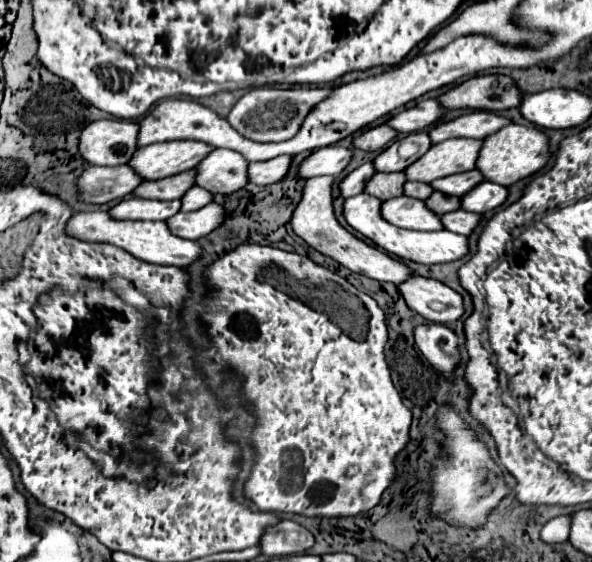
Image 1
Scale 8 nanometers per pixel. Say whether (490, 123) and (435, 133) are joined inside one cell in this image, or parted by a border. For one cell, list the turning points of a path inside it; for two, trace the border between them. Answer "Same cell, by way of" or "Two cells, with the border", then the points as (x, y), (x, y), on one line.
Same cell, by way of (463, 131)

